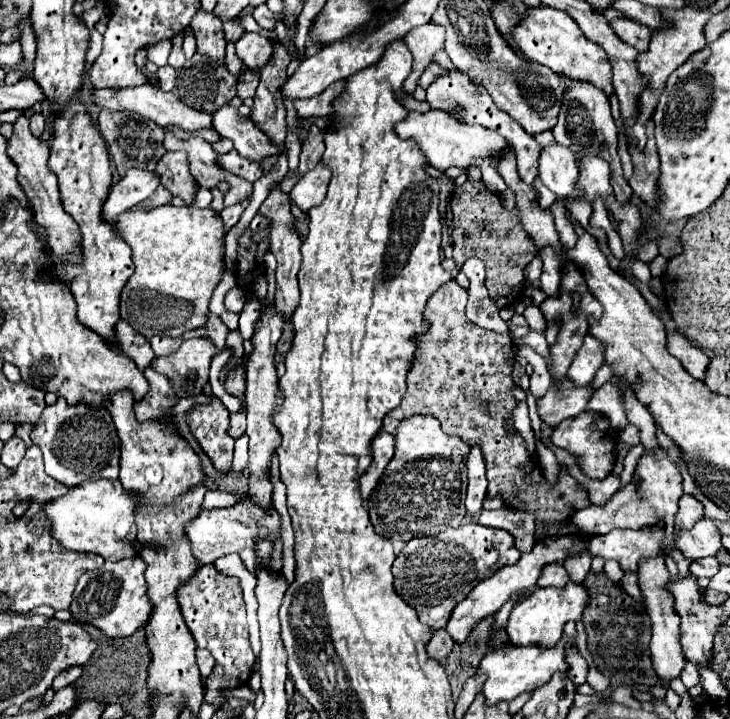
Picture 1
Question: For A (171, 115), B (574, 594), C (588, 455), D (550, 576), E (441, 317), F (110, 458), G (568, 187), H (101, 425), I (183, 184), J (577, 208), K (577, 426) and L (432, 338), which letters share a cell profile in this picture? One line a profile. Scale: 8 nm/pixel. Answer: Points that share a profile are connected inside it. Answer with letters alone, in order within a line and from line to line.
A
B
C K
D
E L
F H
G
I
J

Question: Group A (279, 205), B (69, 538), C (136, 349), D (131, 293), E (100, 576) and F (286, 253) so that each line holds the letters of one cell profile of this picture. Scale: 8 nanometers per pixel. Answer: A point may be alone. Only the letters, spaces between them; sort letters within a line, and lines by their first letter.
A F
B
C
D
E

